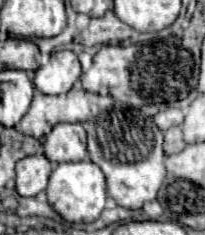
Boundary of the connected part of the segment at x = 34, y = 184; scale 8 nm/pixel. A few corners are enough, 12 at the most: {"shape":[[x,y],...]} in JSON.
{"shape":[[46,156],[16,164],[16,190],[36,196],[46,190],[52,164]]}

